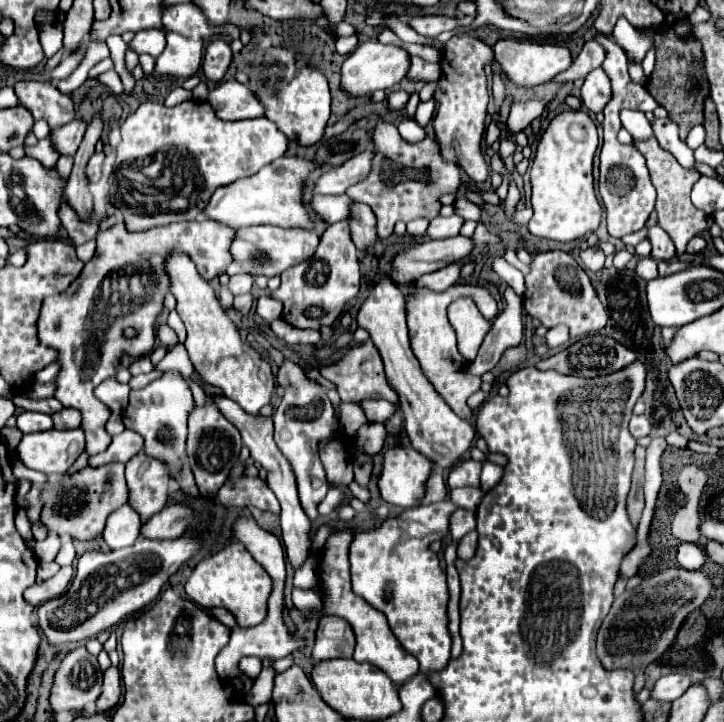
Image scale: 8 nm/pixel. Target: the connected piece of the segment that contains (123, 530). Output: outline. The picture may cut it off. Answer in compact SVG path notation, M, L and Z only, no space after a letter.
M125 503L123 507L119 507L109 515L103 539L111 549L129 547L135 543L139 527L141 527L141 517L137 515L137 511L133 511L133 507L129 507L129 503Z

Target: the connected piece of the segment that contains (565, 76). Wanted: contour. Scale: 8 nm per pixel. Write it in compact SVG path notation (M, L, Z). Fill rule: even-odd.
M589 41L583 45L579 57L575 59L575 63L563 71L561 75L557 75L553 81L555 83L565 83L565 81L575 81L575 79L585 79L585 75L597 67L601 67L601 63L605 61L605 47L601 47L595 41Z

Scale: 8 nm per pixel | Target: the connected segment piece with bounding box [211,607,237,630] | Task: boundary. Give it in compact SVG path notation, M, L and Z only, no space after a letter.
M213 608L211 609L211 615L231 630L237 626L233 615L228 612L225 608Z

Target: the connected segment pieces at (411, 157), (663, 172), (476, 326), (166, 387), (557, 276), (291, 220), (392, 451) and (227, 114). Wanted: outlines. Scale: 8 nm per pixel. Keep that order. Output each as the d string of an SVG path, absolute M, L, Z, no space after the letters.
M379 121L371 133L371 145L375 147L373 169L361 183L349 187L347 195L353 201L367 203L373 209L377 217L377 235L381 239L387 239L393 233L397 221L407 223L417 217L437 217L441 207L441 203L437 201L439 195L457 191L461 187L457 165L445 163L445 159L441 159L441 151L437 151L437 141L431 137L409 143L399 135L395 125Z
M655 137L633 139L633 147L637 147L637 151L641 151L641 155L647 159L647 169L649 169L651 181L657 189L657 205L655 205L657 223L673 239L673 243L677 247L677 255L683 255L685 245L689 243L689 239L695 237L695 235L703 235L707 231L707 215L703 211L699 211L697 207L693 207L693 203L689 199L691 187L701 177L701 173L697 169L681 167L677 163L677 159L657 143Z
M455 299L449 305L447 315L457 333L457 347L461 351L461 357L471 363L491 323L479 315L473 299Z
M167 373L161 379L155 379L143 389L131 391L129 405L123 413L123 423L127 429L137 431L145 439L145 453L165 463L179 467L181 457L185 455L185 439L187 439L187 415L193 407L193 397L187 383L175 375Z
M547 251L533 257L531 271L525 277L525 311L539 319L547 329L555 325L567 325L571 337L593 335L605 327L609 315L587 277L587 273L577 265L577 261L565 251Z
M281 157L273 163L269 163L265 169L261 169L257 175L251 175L249 179L237 179L237 183L229 183L225 187L219 187L207 207L205 217L227 225L231 229L247 227L247 225L279 225L279 227L305 227L313 229L311 213L301 203L301 187L303 181L313 175L317 169L311 161L299 159L299 157Z
M393 443L383 449L383 469L377 477L377 487L387 503L409 509L423 495L429 473L431 461L425 455L405 443Z
M233 79L211 89L205 101L209 101L215 115L225 121L263 117L263 105L257 101L257 97L245 85Z

